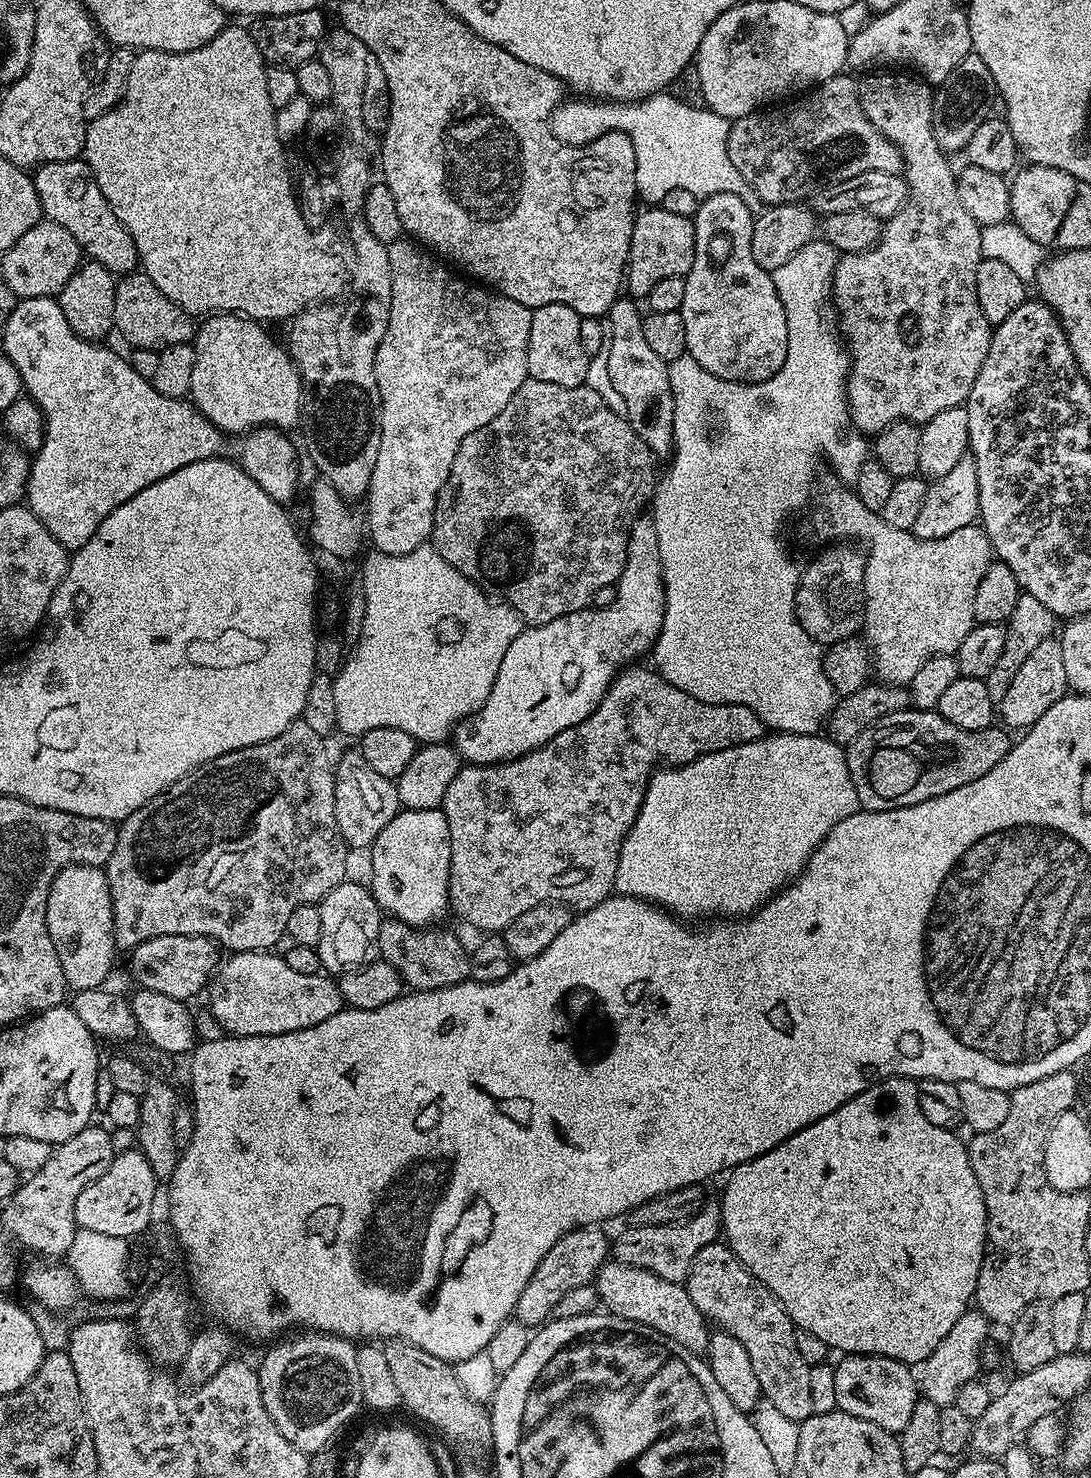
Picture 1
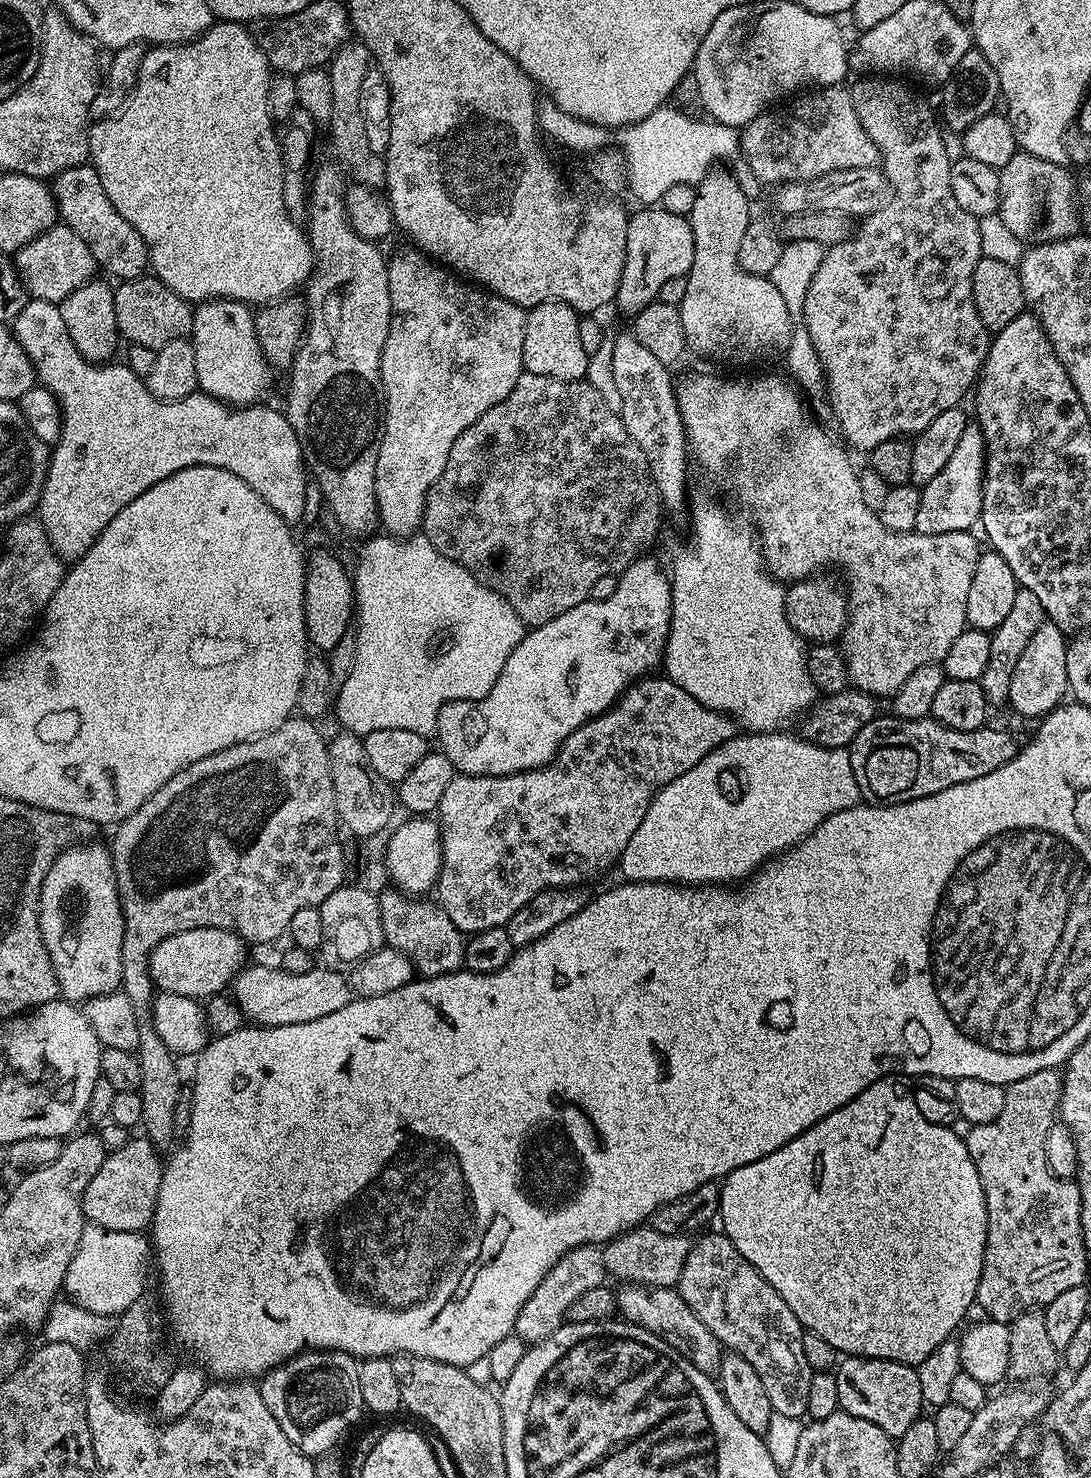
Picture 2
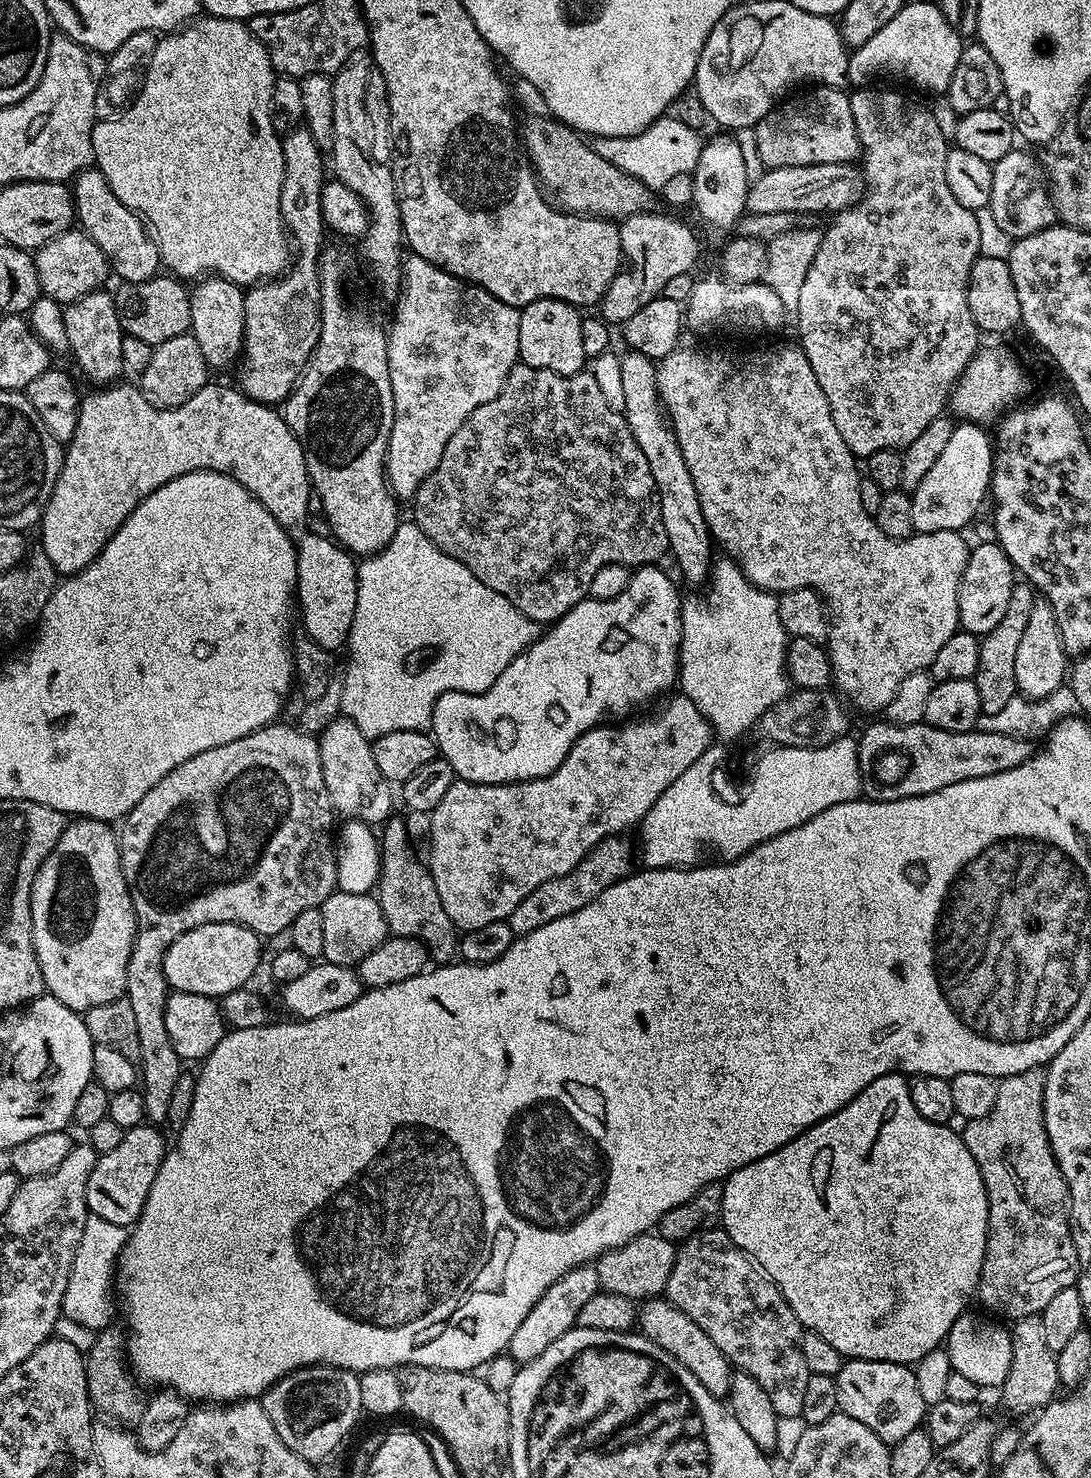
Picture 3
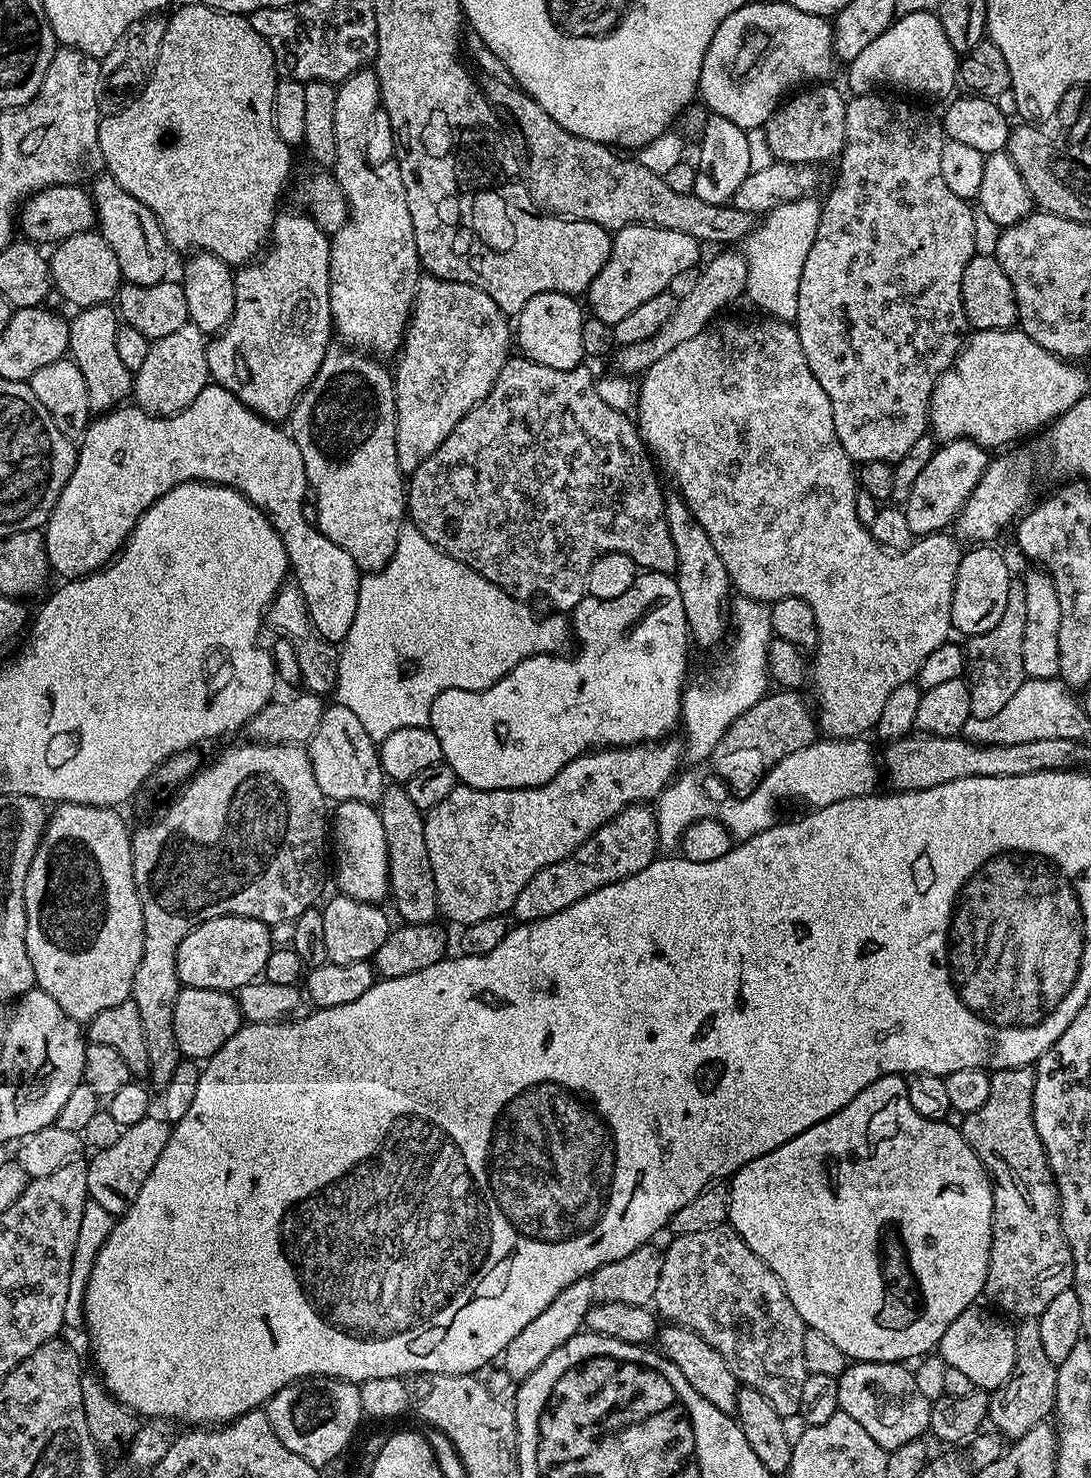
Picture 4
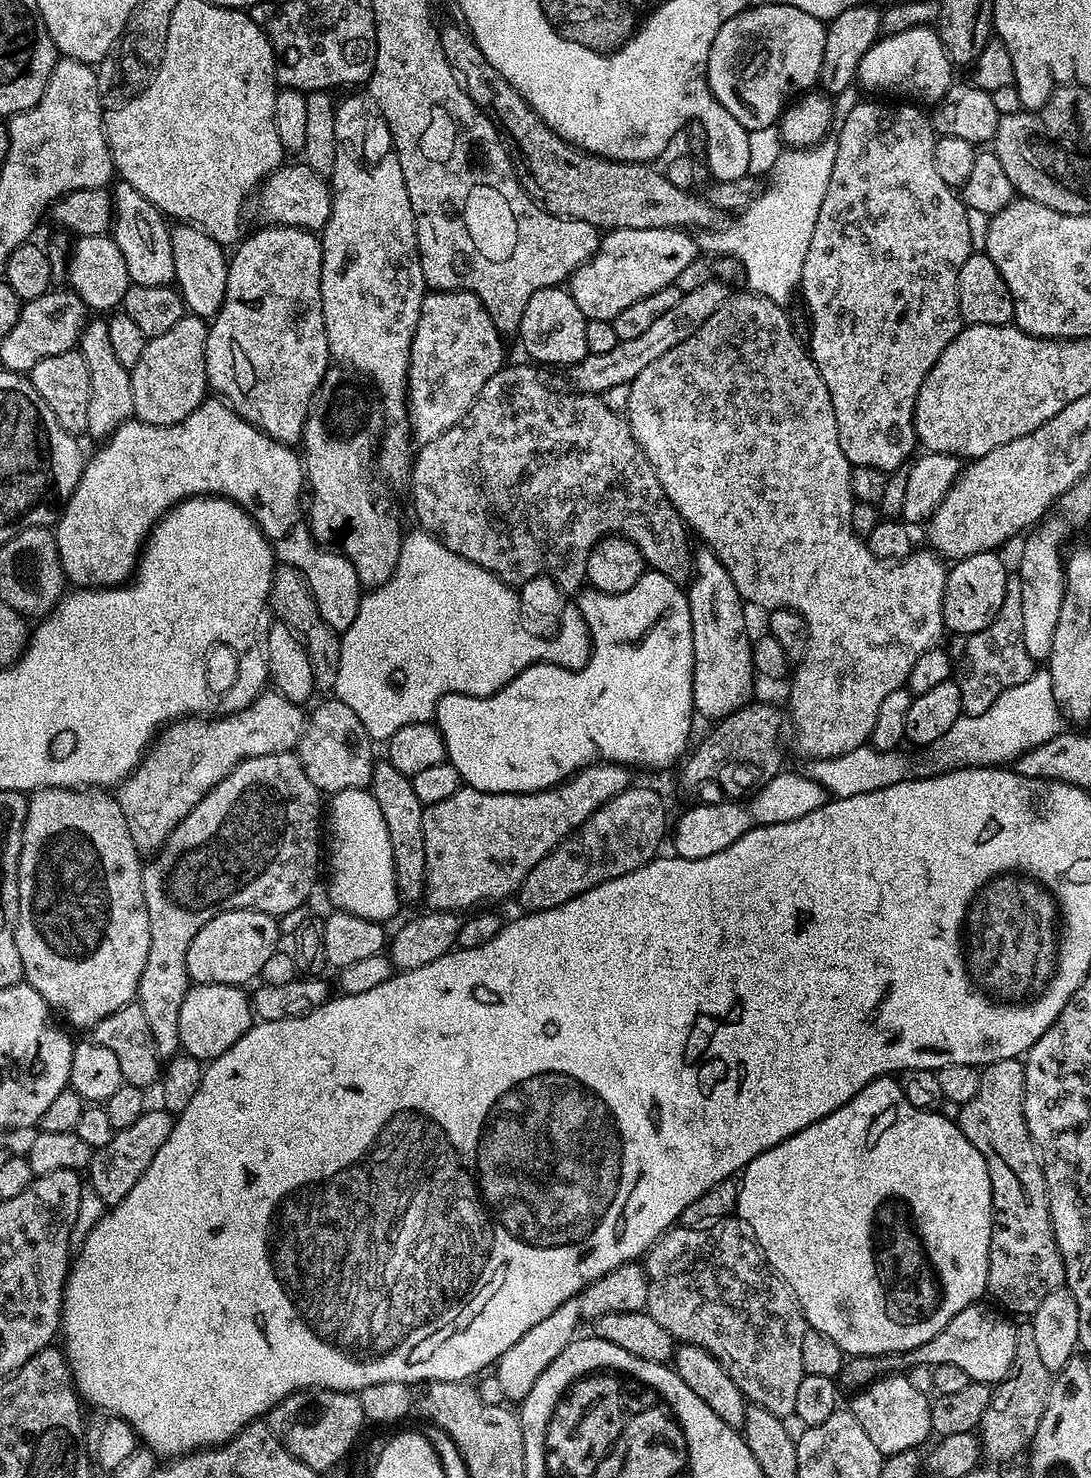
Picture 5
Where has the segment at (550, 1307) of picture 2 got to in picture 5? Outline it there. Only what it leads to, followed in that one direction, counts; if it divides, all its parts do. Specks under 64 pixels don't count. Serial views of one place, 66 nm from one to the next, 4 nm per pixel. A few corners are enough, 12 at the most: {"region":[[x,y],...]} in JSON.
{"region":[[579,1299],[530,1326],[494,1365],[505,1401],[522,1402],[577,1339]]}

